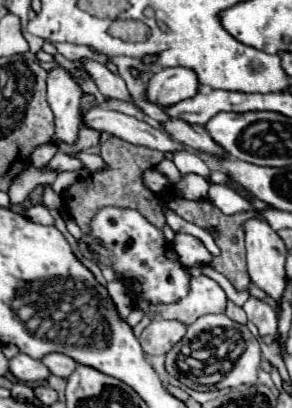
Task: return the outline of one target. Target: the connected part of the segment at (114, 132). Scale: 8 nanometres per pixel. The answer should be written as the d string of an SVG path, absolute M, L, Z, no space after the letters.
M73 73L69 75L80 85L84 92L92 95L97 100L96 105L89 107L89 112L85 114L85 122L89 128L99 130L99 132L107 132L111 136L123 138L131 144L137 146L147 146L153 150L161 150L161 152L175 152L181 150L183 144L177 144L175 140L171 140L167 134L163 134L161 130L151 128L147 122L137 120L133 116L125 116L121 112L115 110L107 110L102 104L105 101L104 96L99 92L97 86L91 79L81 81Z

